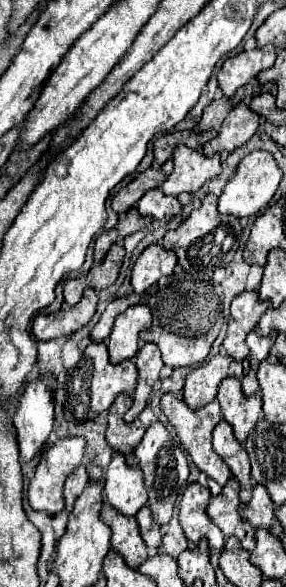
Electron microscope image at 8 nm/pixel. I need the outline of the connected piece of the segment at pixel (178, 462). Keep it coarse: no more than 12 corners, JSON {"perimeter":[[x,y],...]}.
{"perimeter":[[156,422],[134,450],[146,506],[166,526],[188,478],[180,444]]}

